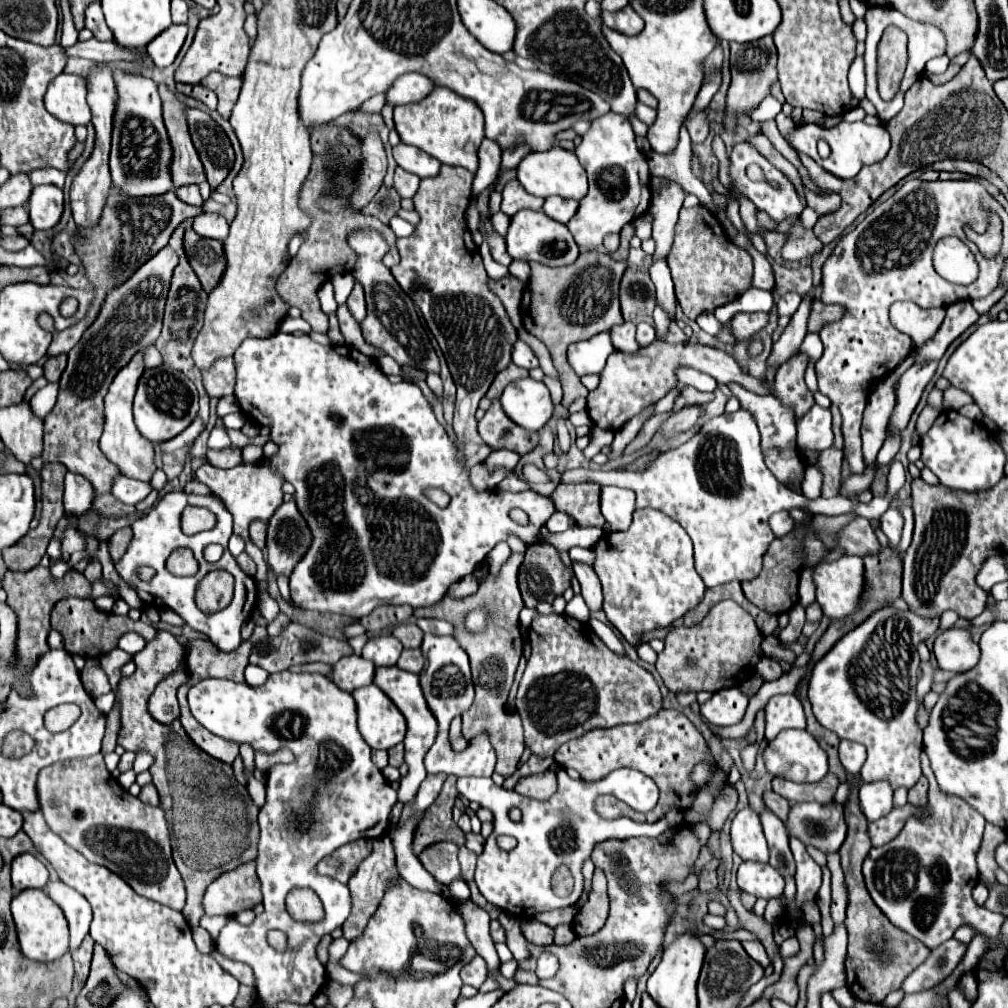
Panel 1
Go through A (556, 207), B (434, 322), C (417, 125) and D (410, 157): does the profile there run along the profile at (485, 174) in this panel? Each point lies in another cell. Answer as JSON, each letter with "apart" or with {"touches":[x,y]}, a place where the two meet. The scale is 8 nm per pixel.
{"A":"apart","B":{"touches":[472,184]},"C":{"touches":[477,155]},"D":"apart"}

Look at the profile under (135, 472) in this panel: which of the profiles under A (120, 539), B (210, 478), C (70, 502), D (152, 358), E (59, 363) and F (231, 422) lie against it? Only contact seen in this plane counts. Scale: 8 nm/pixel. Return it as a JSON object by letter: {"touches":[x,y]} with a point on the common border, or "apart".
{"A":"apart","B":"apart","C":"apart","D":{"touches":[142,359]},"E":"apart","F":"apart"}

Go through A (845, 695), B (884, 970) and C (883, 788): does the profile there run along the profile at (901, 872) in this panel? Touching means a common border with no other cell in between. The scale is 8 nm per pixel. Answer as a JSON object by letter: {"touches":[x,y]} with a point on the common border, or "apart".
{"A":{"touches":[920,763]},"B":{"touches":[883,912]},"C":"apart"}

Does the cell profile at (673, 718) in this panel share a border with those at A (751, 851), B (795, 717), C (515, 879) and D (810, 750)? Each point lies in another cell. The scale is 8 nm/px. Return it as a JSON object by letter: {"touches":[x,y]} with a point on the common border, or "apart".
{"A":"apart","B":"apart","C":{"touches":[629,768]},"D":"apart"}

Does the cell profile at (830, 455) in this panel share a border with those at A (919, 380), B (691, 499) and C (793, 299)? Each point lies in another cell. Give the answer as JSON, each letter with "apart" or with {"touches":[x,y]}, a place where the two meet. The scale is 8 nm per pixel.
{"A":"apart","B":{"touches":[829,497]},"C":"apart"}

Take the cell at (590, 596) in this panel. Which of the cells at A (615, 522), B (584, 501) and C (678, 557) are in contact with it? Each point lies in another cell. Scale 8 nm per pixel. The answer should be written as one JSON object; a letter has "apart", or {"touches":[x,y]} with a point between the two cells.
{"A":"apart","B":"apart","C":{"touches":[600,584]}}

